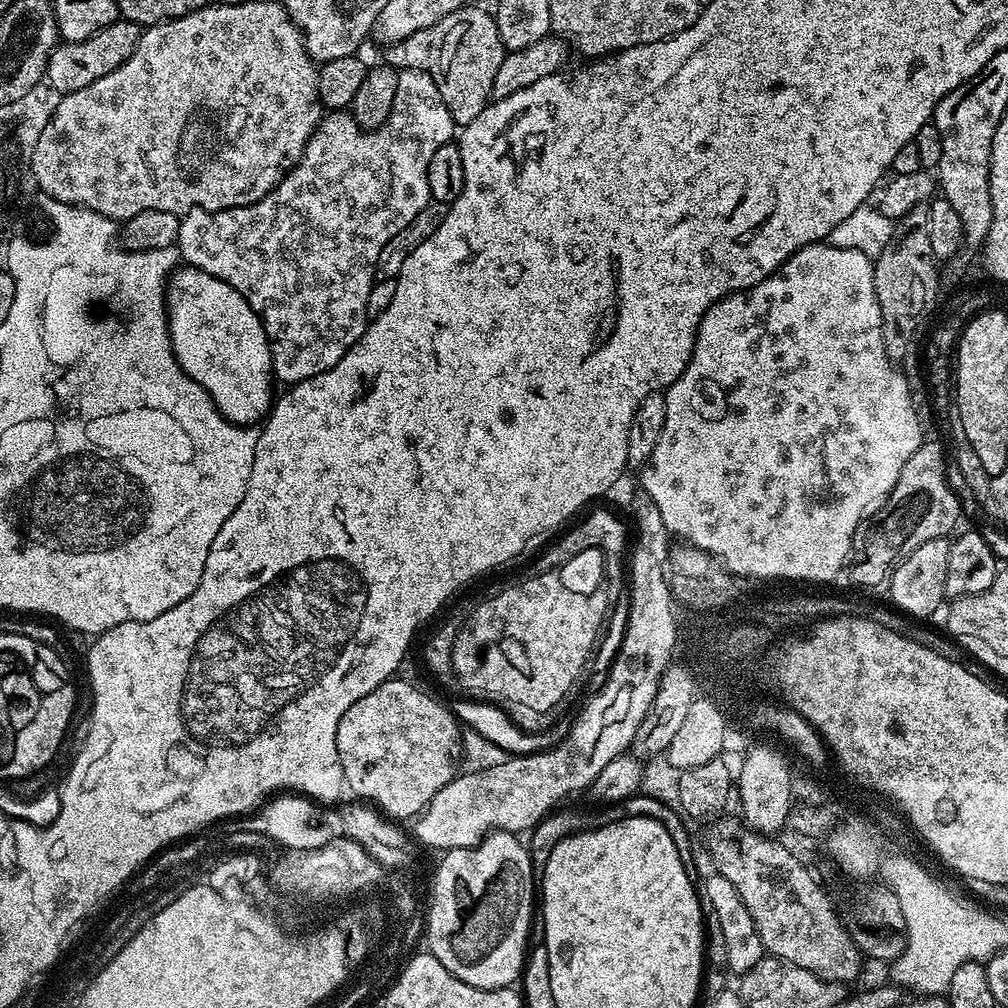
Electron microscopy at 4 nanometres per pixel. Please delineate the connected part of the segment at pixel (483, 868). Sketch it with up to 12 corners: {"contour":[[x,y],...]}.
{"contour":[[515,832],[456,848],[472,892],[429,897],[426,944],[475,988],[521,979],[532,853]]}

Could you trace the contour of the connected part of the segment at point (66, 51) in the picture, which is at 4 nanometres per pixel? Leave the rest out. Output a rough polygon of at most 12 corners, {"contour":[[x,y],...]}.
{"contour":[[121,18],[57,43],[47,83],[67,94],[132,57],[141,25]]}

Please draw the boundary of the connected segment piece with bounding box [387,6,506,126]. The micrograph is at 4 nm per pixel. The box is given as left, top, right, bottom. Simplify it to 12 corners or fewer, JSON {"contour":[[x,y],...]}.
{"contour":[[465,6],[387,49],[427,72],[453,125],[490,103],[505,51]]}

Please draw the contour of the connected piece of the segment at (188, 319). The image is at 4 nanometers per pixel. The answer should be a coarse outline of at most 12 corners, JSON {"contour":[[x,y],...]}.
{"contour":[[169,275],[181,370],[229,424],[274,403],[266,330],[234,286]]}

